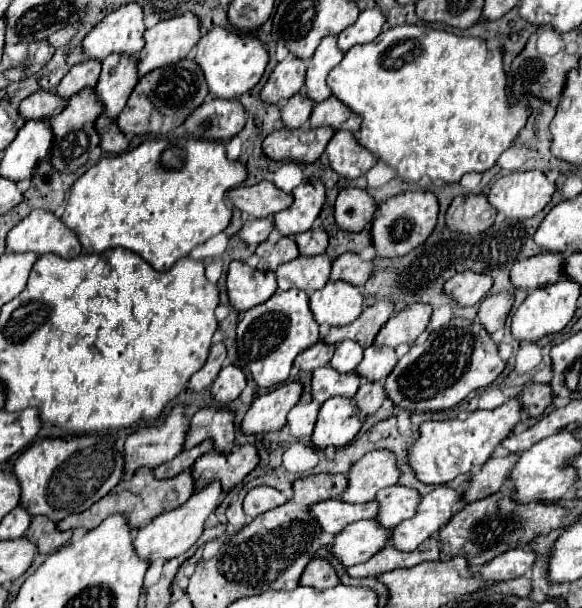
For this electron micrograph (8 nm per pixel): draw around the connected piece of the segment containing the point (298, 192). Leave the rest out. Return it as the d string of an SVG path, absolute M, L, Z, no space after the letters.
M318 179L318 189L316 183L300 183L292 191L292 195L294 203L272 217L276 229L282 235L298 235L302 231L308 231L326 201L324 183L320 179Z

